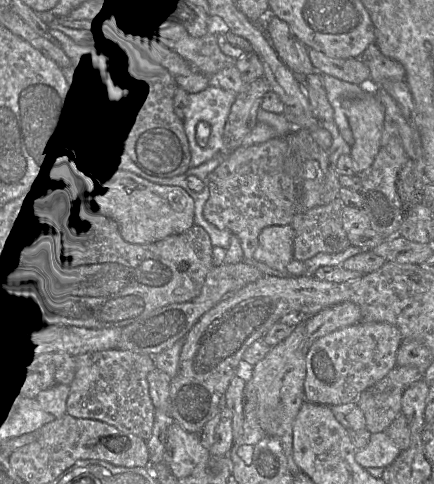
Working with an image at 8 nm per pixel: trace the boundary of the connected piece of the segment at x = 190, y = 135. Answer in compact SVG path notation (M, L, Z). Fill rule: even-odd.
M211 83L202 91L189 93L188 104L183 115L183 121L191 152L191 167L197 167L223 152L224 128L228 120L231 107L236 100L236 96L236 92L223 89L215 83ZM200 122L206 122L209 125L209 129L206 129L206 131L208 130L208 135L205 139L207 140L205 146L201 146L196 138L197 125Z

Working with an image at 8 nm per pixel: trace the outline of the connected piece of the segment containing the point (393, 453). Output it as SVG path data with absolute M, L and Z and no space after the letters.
M385 431L371 434L369 443L355 453L356 462L363 468L386 468L401 453Z

